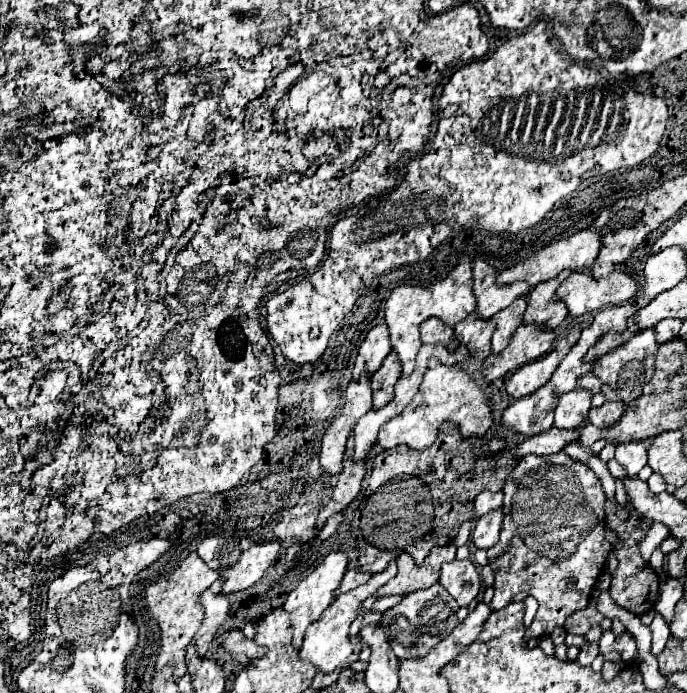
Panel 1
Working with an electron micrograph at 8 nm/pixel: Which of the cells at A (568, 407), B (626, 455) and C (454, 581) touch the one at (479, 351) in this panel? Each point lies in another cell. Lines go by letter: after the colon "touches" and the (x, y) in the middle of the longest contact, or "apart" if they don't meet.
A: apart
B: apart
C: apart

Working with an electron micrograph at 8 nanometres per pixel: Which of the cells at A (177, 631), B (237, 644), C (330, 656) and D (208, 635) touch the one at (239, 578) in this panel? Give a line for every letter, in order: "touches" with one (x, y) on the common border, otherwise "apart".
A: touches (207, 564)
B: apart
C: apart
D: touches (223, 592)

